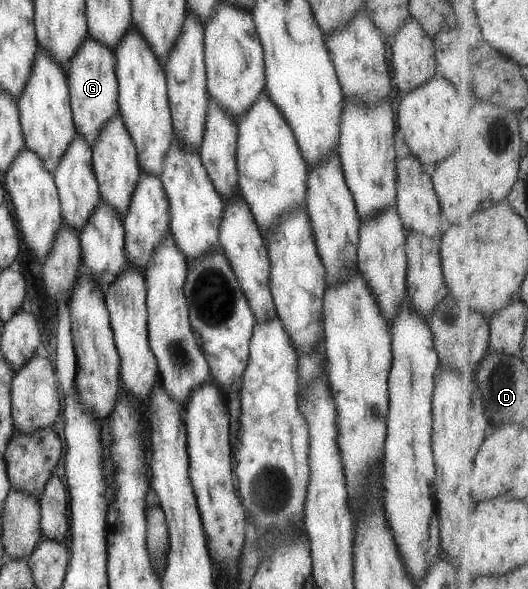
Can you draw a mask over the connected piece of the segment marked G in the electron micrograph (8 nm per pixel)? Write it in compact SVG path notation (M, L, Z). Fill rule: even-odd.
M85 36L83 42L79 42L79 48L75 48L75 54L66 63L64 72L74 132L83 136L83 140L87 140L87 144L91 147L95 142L95 136L99 134L99 128L109 120L109 116L115 116L118 110L114 54L103 44L95 42L91 36Z

